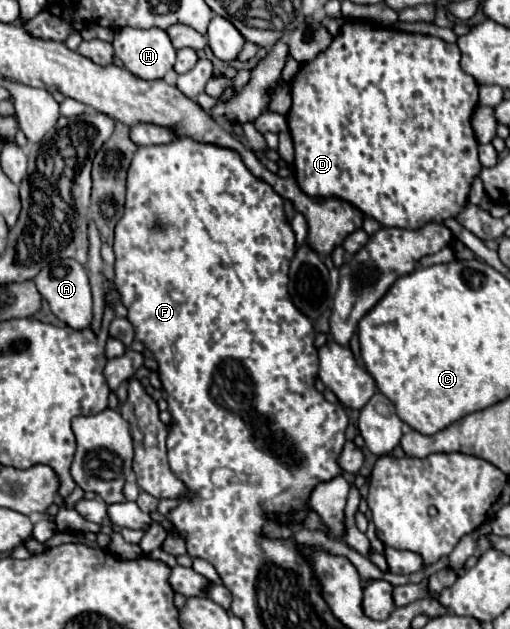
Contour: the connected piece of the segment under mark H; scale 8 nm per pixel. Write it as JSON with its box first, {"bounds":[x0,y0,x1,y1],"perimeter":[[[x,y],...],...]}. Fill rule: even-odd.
{"bounds":[112,29,176,81],"perimeter":[[[120,29],[112,47],[124,67],[146,81],[164,79],[176,61],[176,49],[162,29]]]}

